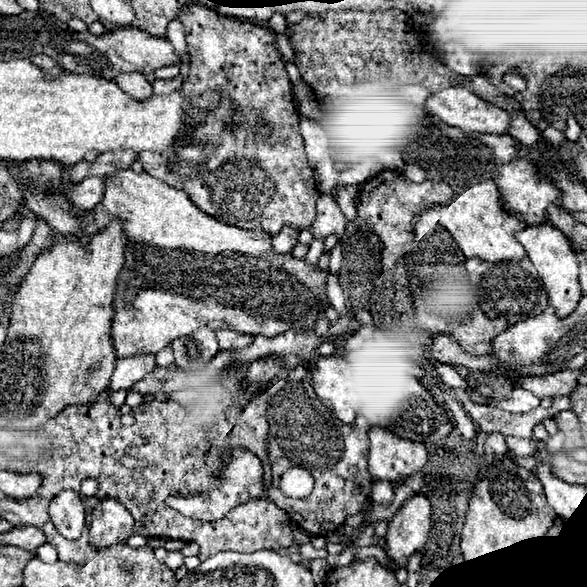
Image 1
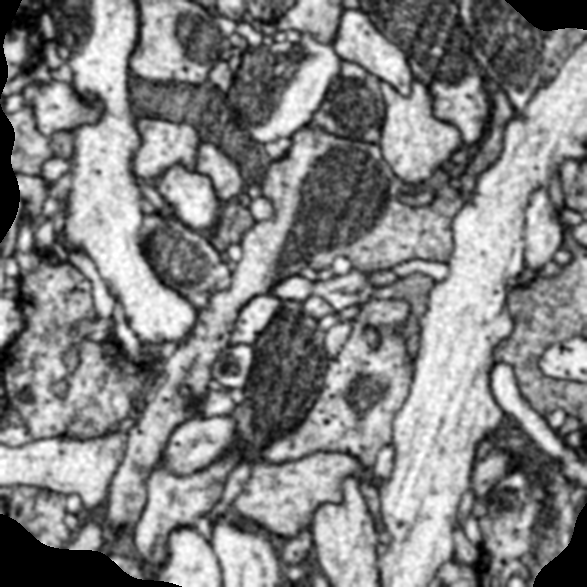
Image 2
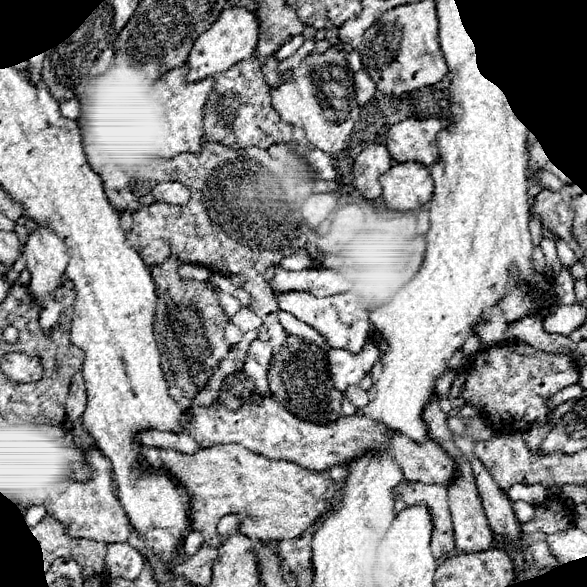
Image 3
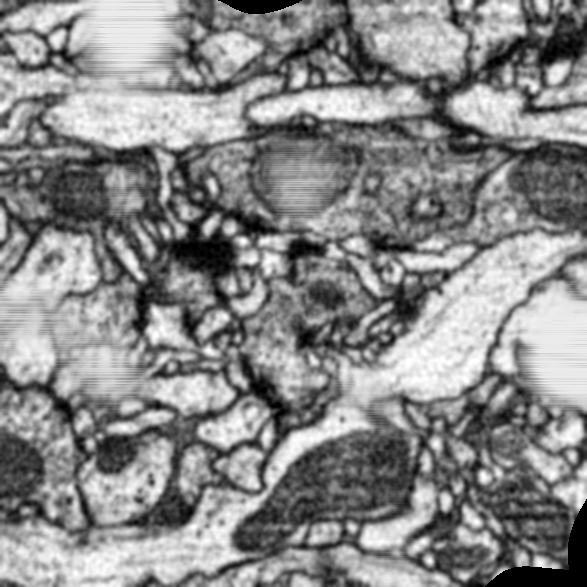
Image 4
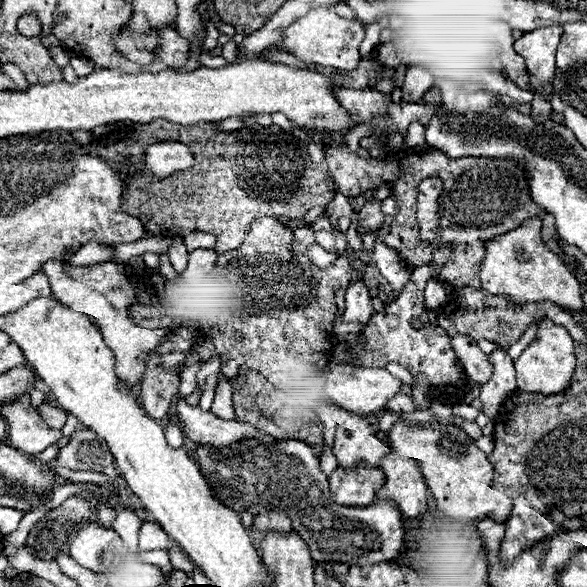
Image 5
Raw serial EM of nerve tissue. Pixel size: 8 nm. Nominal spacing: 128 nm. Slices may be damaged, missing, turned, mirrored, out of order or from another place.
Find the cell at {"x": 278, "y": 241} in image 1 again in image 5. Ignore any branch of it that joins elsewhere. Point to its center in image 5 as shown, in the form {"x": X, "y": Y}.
{"x": 197, "y": 240}

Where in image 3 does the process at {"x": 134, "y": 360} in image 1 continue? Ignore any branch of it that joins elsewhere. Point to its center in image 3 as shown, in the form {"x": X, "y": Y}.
{"x": 358, "y": 395}

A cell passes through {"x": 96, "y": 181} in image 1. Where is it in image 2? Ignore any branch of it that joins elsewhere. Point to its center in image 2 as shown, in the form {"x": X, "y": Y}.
{"x": 293, "y": 552}

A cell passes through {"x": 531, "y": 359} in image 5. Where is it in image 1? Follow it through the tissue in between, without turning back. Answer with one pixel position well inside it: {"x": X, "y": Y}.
{"x": 554, "y": 259}

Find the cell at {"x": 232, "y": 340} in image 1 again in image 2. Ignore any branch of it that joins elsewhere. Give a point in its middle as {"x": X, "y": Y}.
{"x": 255, "y": 315}

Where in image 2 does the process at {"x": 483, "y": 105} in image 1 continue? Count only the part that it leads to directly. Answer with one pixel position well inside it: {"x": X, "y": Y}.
{"x": 543, "y": 234}

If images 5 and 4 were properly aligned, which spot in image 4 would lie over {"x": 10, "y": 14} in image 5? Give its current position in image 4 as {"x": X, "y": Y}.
{"x": 563, "y": 19}

